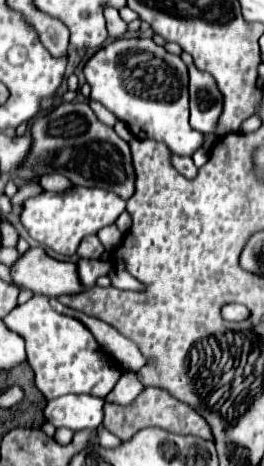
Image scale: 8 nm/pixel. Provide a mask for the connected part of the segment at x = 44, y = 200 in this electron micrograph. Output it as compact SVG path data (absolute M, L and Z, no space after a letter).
M72 186L66 192L42 192L36 198L30 198L24 202L22 222L28 230L28 234L52 248L58 254L72 256L78 250L78 244L84 236L96 234L100 228L114 224L116 218L126 210L126 202L118 198L114 192L100 190L100 188L84 188L84 186Z

